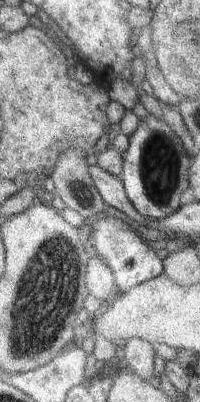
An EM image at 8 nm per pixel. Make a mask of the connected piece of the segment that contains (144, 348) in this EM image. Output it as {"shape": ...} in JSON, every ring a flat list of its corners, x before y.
{"shape":[[133,338,123,342,122,348,125,355,124,368,134,371,144,380,149,381,150,377,154,377,156,373,154,359,157,354,152,344,141,338]]}

